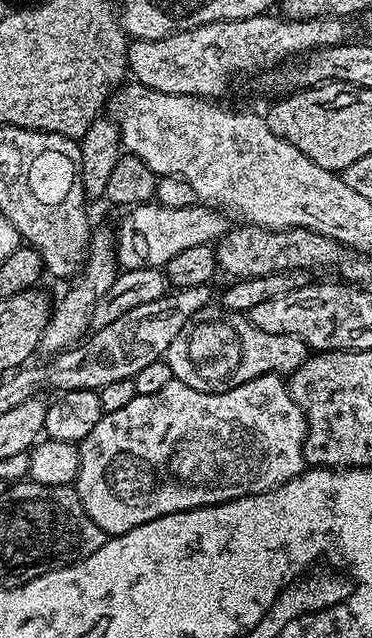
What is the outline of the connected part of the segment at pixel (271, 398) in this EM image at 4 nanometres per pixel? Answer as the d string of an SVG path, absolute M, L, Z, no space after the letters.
M264 373L239 387L226 393L204 393L195 391L195 387L187 387L181 381L174 380L163 387L163 391L155 391L151 395L139 393L127 407L119 411L102 413L99 423L77 445L79 451L79 471L75 488L87 515L99 523L101 530L109 537L118 537L143 523L151 523L151 519L159 519L163 515L182 513L188 509L198 509L204 505L221 505L225 501L234 501L240 497L250 497L256 493L266 493L275 489L292 477L297 477L306 468L305 463L305 413L291 399L289 387L284 376L276 373Z

